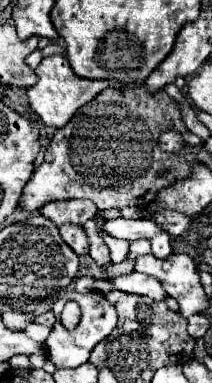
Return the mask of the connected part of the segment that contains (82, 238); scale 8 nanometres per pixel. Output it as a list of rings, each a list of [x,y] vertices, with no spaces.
[[[64,223],[60,227],[60,235],[62,239],[78,253],[78,255],[86,255],[90,245],[88,245],[88,237],[84,233],[84,229],[80,225],[74,225],[74,223]]]

